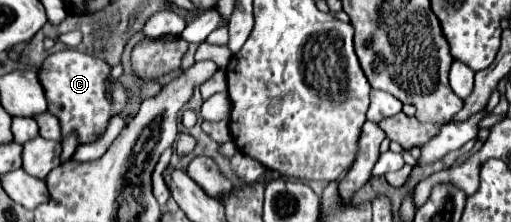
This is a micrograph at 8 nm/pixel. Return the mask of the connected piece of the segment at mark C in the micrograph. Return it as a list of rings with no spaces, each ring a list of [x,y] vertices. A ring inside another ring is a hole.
[[[76,49],[58,51],[58,53],[52,53],[44,59],[38,77],[40,77],[44,91],[46,91],[48,111],[60,119],[64,137],[70,131],[78,131],[80,143],[96,141],[98,135],[104,133],[108,119],[114,113],[120,113],[122,107],[130,101],[132,93],[116,83],[112,83],[112,103],[106,99],[104,81],[108,77],[108,73],[110,73],[110,67],[102,59],[96,59],[94,55],[80,53]]]

